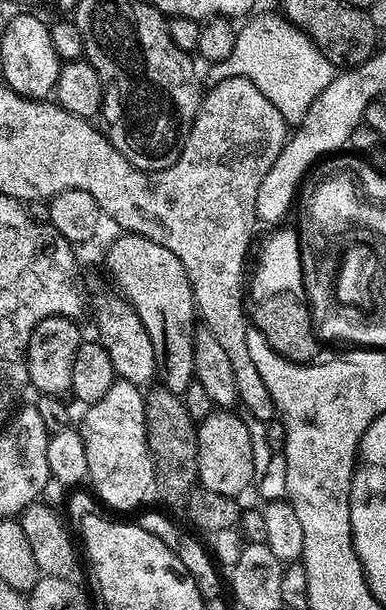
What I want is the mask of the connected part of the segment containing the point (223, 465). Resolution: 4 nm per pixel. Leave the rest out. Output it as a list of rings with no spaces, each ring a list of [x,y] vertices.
[[[214,409],[206,419],[197,424],[198,482],[212,493],[238,497],[241,496],[241,491],[256,479],[256,473],[254,477],[254,439],[246,428],[247,420],[241,414],[240,416],[230,414],[234,413]]]

